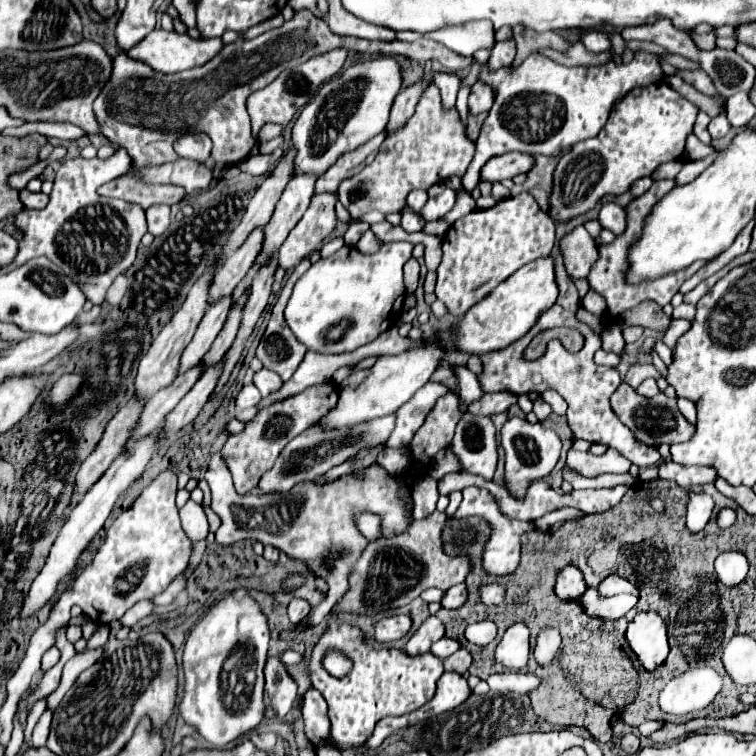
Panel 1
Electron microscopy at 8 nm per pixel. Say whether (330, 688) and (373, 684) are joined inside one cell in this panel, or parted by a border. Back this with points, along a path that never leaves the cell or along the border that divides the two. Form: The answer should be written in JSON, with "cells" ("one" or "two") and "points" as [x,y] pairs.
{"cells":"one","points":[[352,686]]}

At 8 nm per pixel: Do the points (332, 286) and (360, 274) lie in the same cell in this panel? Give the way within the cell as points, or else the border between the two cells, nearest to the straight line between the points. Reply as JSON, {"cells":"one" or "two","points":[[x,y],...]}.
{"cells":"one","points":[[337,275]]}

